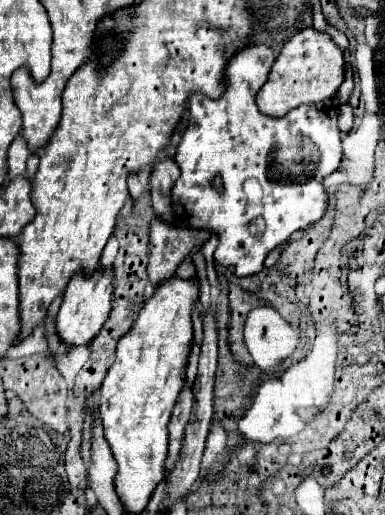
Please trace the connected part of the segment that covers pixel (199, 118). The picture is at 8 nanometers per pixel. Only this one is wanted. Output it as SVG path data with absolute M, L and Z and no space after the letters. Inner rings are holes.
M251 43L239 51L239 55L227 63L227 91L217 101L191 95L189 127L177 147L181 177L171 189L175 219L185 219L195 229L209 229L213 221L215 229L211 231L219 237L215 261L223 267L233 265L239 277L261 271L269 251L289 241L295 231L323 217L327 193L321 183L325 175L339 167L343 155L337 107L331 99L297 107L283 119L259 113L255 95L273 61L273 49L267 45ZM217 173L223 179L223 195L209 205L209 181ZM247 177L257 177L265 191L259 205L249 205L245 201L241 185Z

